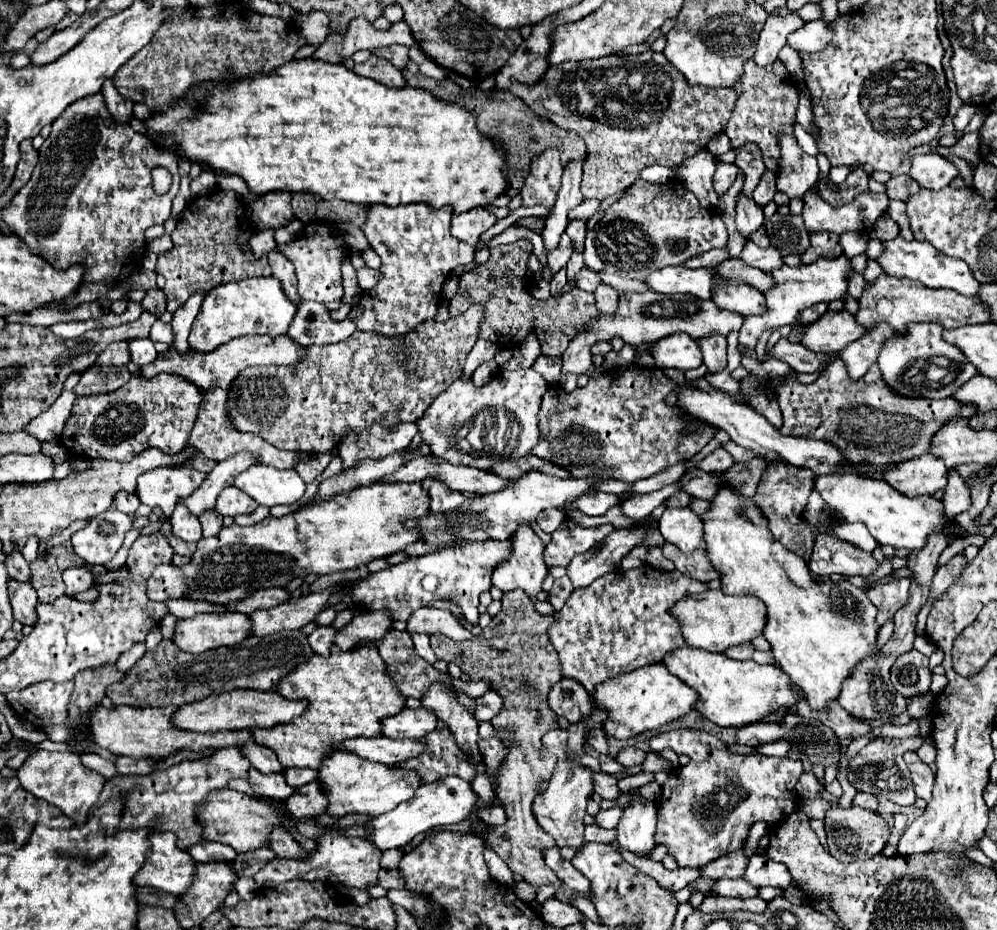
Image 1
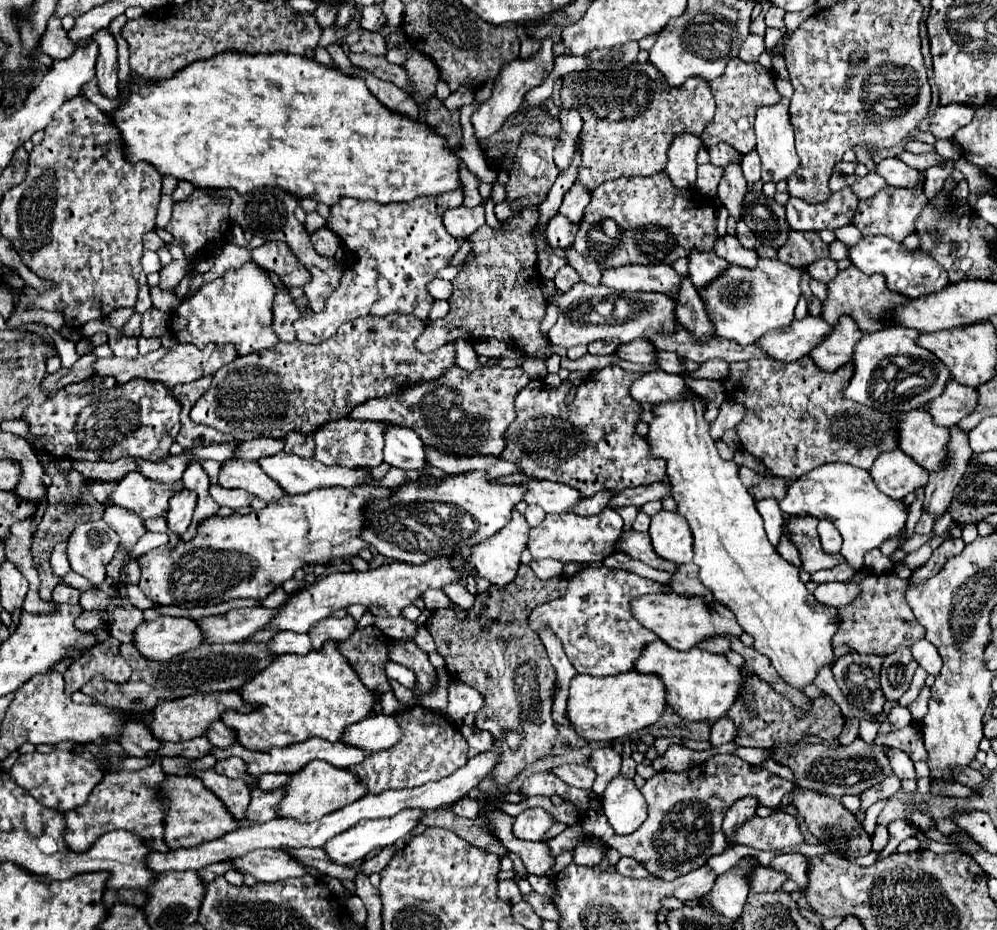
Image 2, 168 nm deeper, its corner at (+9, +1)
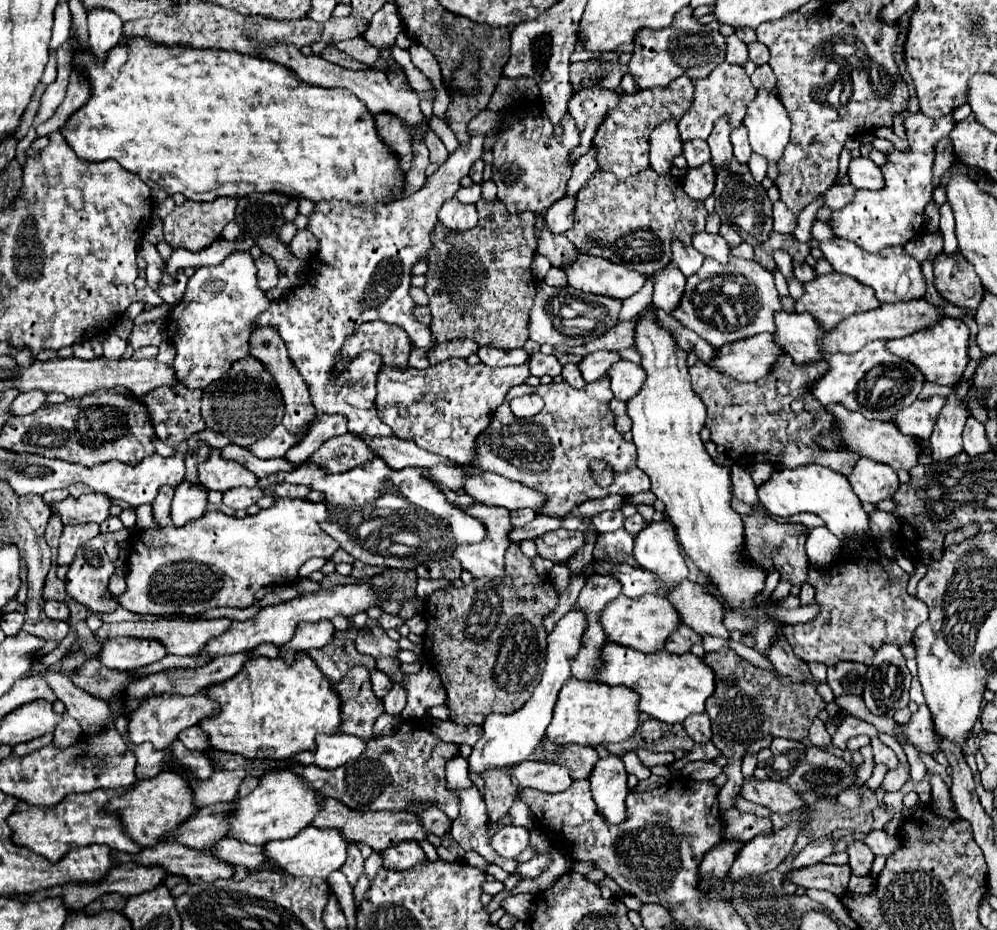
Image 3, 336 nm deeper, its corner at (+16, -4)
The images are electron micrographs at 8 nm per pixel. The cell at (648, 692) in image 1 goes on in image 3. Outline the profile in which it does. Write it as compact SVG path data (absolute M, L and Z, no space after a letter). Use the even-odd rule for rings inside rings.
M570 677L558 693L552 723L546 729L546 739L554 745L568 745L568 743L602 745L602 743L624 741L640 725L638 721L640 711L636 709L636 701L638 701L636 693L632 693L632 689L628 687L622 685L610 687L600 685L596 681L578 681Z

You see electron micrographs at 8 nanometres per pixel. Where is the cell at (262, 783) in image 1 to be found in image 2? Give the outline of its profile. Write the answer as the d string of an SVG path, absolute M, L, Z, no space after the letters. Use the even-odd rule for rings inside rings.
M241 758L217 760L215 770L217 770L217 774L225 774L227 778L241 778L241 780L245 780L251 790L253 790L253 788L259 788L259 778L257 778L257 776L251 776L251 774L247 772L247 764L245 764Z

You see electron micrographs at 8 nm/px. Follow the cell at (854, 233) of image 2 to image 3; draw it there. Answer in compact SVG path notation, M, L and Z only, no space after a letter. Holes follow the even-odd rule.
M814 219L810 233L812 233L812 237L814 237L816 241L826 241L826 239L832 239L832 237L834 237L834 233L830 231L830 225L828 225L828 223L822 223L822 221L818 221L818 219Z

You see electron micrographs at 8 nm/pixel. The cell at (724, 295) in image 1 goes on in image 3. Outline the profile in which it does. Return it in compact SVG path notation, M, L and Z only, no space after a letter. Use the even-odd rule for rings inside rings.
M672 239L672 261L688 277L688 275L692 275L692 273L696 273L700 269L704 257L694 247L686 247L682 241Z

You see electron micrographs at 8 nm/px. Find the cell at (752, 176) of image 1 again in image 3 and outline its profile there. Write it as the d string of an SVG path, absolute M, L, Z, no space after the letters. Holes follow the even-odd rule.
M694 139L694 141L686 141L684 149L682 149L688 167L698 167L706 161L710 161L710 149L708 143L702 139Z

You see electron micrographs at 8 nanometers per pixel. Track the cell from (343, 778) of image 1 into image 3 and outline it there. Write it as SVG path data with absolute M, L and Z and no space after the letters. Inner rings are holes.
M276 771L262 775L258 787L252 793L244 797L238 795L236 799L236 807L226 817L230 823L228 837L250 845L262 845L262 841L294 837L296 833L300 833L300 829L308 827L312 817L320 809L318 801L322 797L316 795L316 791L308 789L304 781L300 781L300 777L294 777L294 773Z

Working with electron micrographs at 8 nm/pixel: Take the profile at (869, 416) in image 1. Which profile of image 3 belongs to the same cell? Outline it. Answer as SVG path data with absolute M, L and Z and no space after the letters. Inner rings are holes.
M784 353L776 359L770 373L754 383L732 381L730 377L724 377L722 373L710 369L702 361L698 361L698 365L694 365L694 367L690 367L690 375L692 375L692 391L704 401L704 405L708 409L706 427L710 429L710 439L716 445L722 445L726 449L726 455L734 463L740 463L744 467L750 467L754 463L764 463L764 461L772 463L772 465L782 465L782 467L800 467L800 465L816 463L816 465L834 469L836 473L848 477L848 473L852 473L852 465L860 459L860 455L856 455L856 453L824 453L824 449L820 449L816 445L816 441L812 441L812 437L816 433L824 433L824 431L828 433L828 425L832 425L832 417L828 417L828 413L824 413L824 405L820 405L808 393L808 385L816 377L824 375L826 369L828 369L828 363L822 359L814 361L814 363L806 363L806 365L796 365Z

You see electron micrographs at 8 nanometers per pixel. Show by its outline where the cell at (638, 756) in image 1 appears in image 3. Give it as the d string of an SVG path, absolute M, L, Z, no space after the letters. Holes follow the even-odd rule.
M564 745L564 747L558 747L556 753L544 753L544 755L548 755L548 761L552 763L560 763L568 767L570 777L574 781L586 779L598 761L596 751L582 745Z

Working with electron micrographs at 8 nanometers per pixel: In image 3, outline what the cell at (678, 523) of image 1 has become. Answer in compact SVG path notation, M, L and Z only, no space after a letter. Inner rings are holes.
M668 519L658 523L654 521L640 531L636 535L632 555L642 569L656 575L660 597L668 597L668 593L688 577L688 567L678 551L676 531Z

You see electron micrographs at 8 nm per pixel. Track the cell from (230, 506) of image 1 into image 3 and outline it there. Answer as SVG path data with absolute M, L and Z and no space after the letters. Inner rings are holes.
M236 487L236 489L228 489L228 493L224 493L224 503L234 507L234 509L248 509L252 503L256 503L258 499L264 497L264 491L260 487Z

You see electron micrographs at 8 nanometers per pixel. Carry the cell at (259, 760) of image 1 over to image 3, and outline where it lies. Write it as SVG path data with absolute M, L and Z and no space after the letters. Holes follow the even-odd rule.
M194 725L192 729L186 729L184 733L180 733L178 739L192 751L204 751L208 747L208 737L206 737L206 733L202 733L202 729L198 725Z

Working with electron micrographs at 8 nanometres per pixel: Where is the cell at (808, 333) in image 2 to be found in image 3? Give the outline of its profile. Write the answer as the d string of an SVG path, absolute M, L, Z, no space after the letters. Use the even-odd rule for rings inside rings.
M760 333L756 337L748 337L748 341L722 345L714 351L708 365L730 379L744 383L764 377L772 369L778 355L782 355L782 349L772 343L772 335Z

